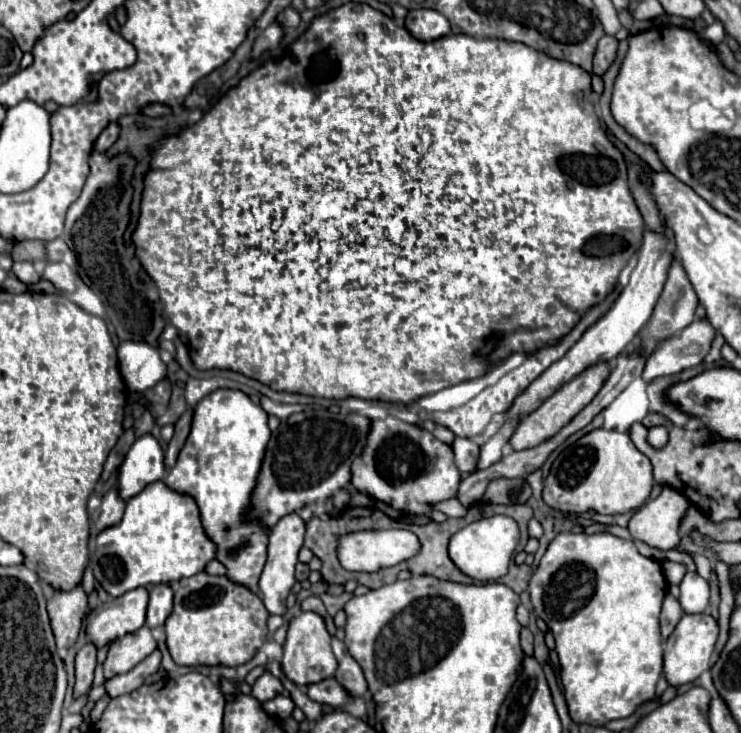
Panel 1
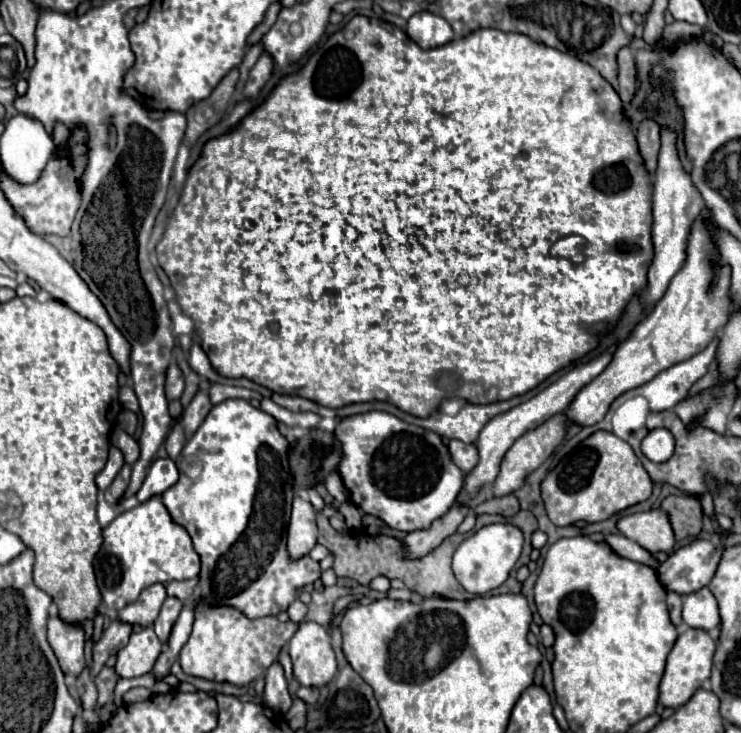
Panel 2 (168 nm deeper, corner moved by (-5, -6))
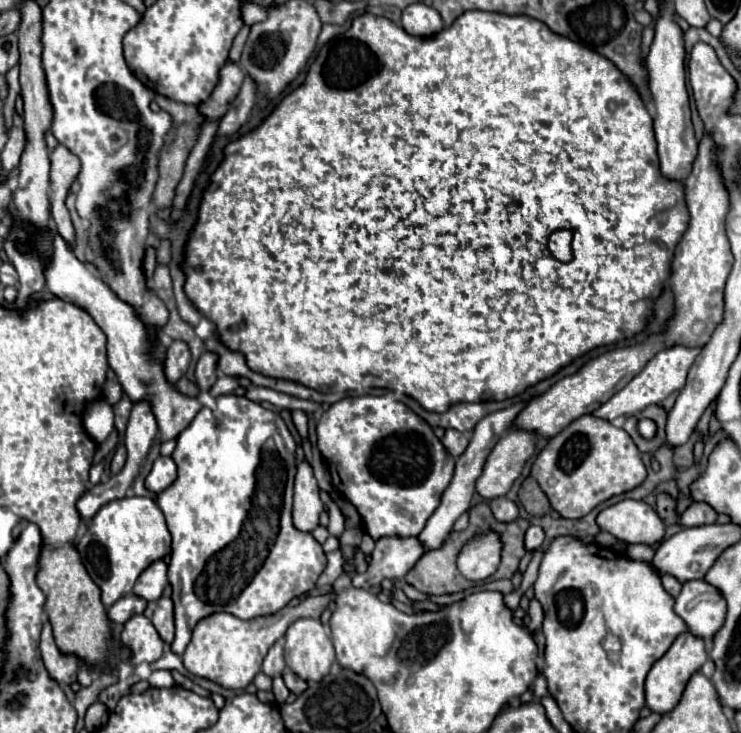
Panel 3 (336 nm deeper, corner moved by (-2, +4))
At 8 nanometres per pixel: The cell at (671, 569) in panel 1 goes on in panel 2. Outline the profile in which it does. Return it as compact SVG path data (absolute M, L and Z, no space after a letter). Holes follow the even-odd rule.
M694 540L688 546L670 554L666 562L658 568L660 584L676 594L690 594L704 588L720 562L722 544L712 544L708 540Z

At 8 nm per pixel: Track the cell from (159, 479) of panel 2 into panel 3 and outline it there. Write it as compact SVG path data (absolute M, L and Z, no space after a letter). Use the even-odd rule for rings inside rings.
M159 456L155 462L153 462L153 468L151 472L147 474L145 478L145 486L147 490L151 492L163 492L167 486L171 486L177 478L177 466L173 462L173 458L169 456Z

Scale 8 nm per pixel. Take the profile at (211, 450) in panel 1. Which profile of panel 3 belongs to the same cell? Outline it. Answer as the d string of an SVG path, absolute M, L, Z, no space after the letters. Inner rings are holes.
M225 394L221 398L215 400L215 408L201 408L199 414L193 418L193 422L177 436L177 448L173 452L173 460L179 468L179 476L177 480L165 488L159 498L157 498L157 506L161 508L161 512L165 514L167 520L167 528L171 532L171 560L169 560L169 584L173 588L173 604L175 604L175 640L171 644L171 650L175 654L183 654L189 640L191 640L191 632L195 628L195 624L215 612L229 612L233 616L237 616L239 620L251 620L257 616L269 616L279 612L281 608L285 608L293 598L311 592L317 584L319 574L325 570L327 558L325 552L321 548L321 544L311 536L311 532L301 532L293 526L291 520L291 508L293 508L293 478L297 472L297 454L295 454L295 440L287 428L287 424L283 422L283 418L273 412L273 410L265 410L263 406L259 406L257 402L247 400L245 396L233 396L233 394Z

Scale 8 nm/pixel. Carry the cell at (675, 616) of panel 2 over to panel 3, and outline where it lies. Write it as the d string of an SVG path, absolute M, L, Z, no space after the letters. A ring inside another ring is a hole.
M663 574L661 580L663 580L663 588L665 588L673 598L681 592L681 582L677 582L677 578L673 578L671 574Z

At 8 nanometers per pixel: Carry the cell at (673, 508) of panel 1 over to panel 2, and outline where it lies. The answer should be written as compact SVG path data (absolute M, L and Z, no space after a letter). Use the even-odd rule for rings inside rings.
M648 510L624 516L618 522L620 534L638 542L648 552L672 552L674 532L664 510Z

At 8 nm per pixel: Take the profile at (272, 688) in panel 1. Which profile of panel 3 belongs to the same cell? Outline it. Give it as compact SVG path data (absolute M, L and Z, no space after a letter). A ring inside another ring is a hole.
M283 638L281 642L275 642L271 648L269 648L269 654L265 656L263 660L263 672L271 678L277 678L283 674L283 668L285 668L285 660L283 660Z

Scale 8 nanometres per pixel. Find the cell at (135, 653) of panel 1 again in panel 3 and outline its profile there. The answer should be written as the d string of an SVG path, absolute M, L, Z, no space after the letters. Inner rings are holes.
M133 616L125 622L125 628L121 632L121 644L133 652L131 656L133 666L141 662L151 664L159 660L165 650L165 642L161 642L153 622L145 616Z

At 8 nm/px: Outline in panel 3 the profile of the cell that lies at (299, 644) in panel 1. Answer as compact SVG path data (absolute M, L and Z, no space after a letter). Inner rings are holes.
M301 618L285 634L285 664L303 680L319 682L335 660L333 642L319 620Z

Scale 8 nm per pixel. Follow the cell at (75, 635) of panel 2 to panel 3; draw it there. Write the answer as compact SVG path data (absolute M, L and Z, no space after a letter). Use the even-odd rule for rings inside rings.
M49 622L43 624L39 648L41 648L43 664L45 664L49 676L55 682L59 682L59 684L73 684L77 680L79 660L75 656L65 656L65 654L59 652L59 648L55 646L53 632L51 632L51 624Z

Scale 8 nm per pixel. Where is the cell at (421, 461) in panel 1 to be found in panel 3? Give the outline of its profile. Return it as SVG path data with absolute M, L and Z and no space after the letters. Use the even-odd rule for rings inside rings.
M389 394L349 396L331 404L331 408L323 412L317 424L317 446L329 466L335 490L339 490L357 508L365 526L363 530L373 540L379 540L383 536L389 538L419 536L419 532L425 528L425 522L439 506L439 500L445 488L449 486L455 468L455 458L433 434L433 428ZM397 506L403 508L405 514L399 514Z

